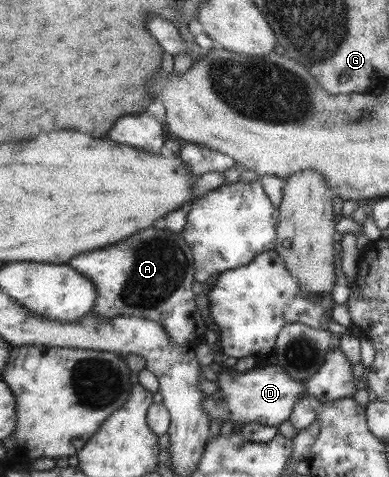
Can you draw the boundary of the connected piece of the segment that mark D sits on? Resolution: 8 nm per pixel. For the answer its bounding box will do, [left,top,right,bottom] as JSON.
[202,365,306,427]

